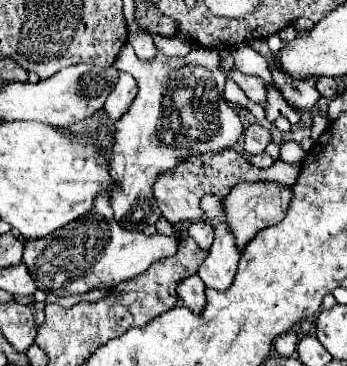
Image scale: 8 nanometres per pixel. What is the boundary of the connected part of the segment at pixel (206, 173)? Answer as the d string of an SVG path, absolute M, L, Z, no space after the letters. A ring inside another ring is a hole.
M226 148L218 154L204 152L204 154L190 156L190 158L182 160L180 164L176 164L172 170L166 170L164 174L160 174L154 184L154 198L158 202L158 208L162 210L162 216L170 224L178 224L182 220L200 220L202 218L198 204L200 204L200 198L208 192L226 196L230 192L230 188L240 180L254 180L254 182L272 180L272 182L280 182L280 184L294 184L298 174L300 174L300 166L296 166L296 164L276 160L276 164L272 164L270 168L264 170L264 168L252 166L242 154Z

